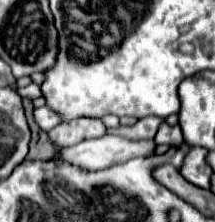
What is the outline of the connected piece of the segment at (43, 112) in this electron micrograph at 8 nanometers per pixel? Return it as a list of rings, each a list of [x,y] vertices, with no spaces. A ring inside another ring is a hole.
[[[43,106],[43,108],[35,108],[33,116],[35,116],[37,126],[39,126],[41,130],[45,130],[45,132],[49,132],[51,128],[55,128],[55,126],[61,122],[61,118],[59,118],[55,112],[51,112],[47,106]]]

